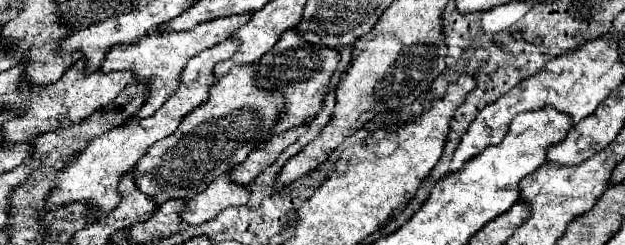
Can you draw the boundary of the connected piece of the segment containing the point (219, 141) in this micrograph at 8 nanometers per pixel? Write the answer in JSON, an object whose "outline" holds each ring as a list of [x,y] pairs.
{"outline":[[[255,64],[249,66],[233,66],[223,78],[219,78],[213,88],[211,96],[205,104],[195,108],[191,114],[187,114],[181,122],[181,126],[161,142],[155,142],[149,152],[145,154],[143,162],[135,166],[137,176],[135,182],[145,190],[145,194],[157,194],[161,198],[161,204],[173,198],[195,198],[213,178],[219,178],[221,174],[227,174],[231,168],[239,166],[253,148],[269,142],[271,130],[277,124],[279,114],[285,112],[285,100],[279,94],[279,90],[267,90],[257,84],[257,68]]]}

